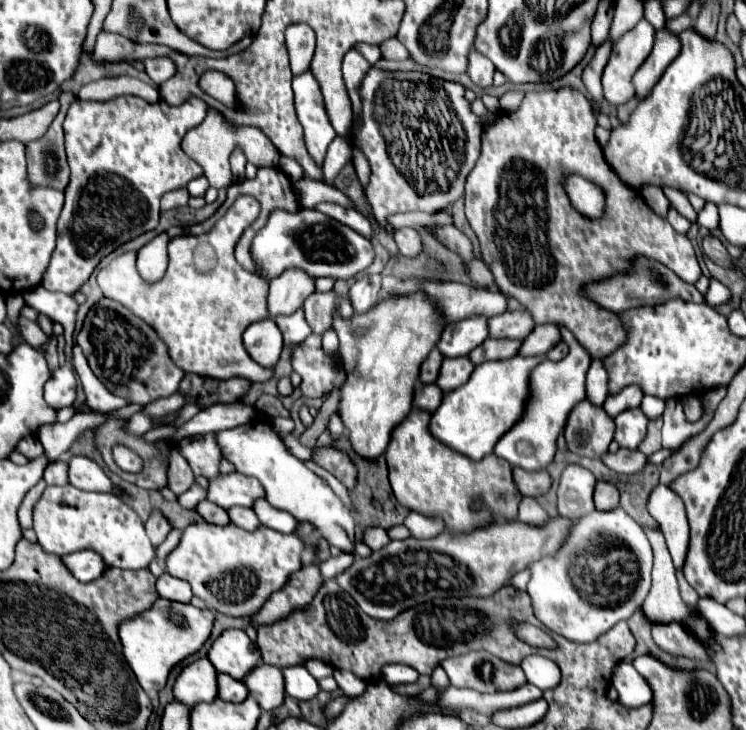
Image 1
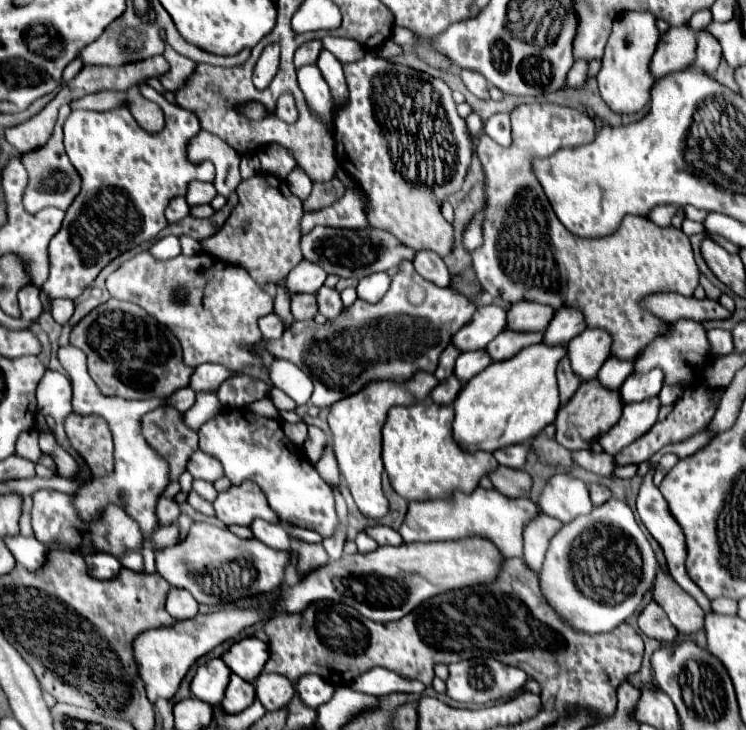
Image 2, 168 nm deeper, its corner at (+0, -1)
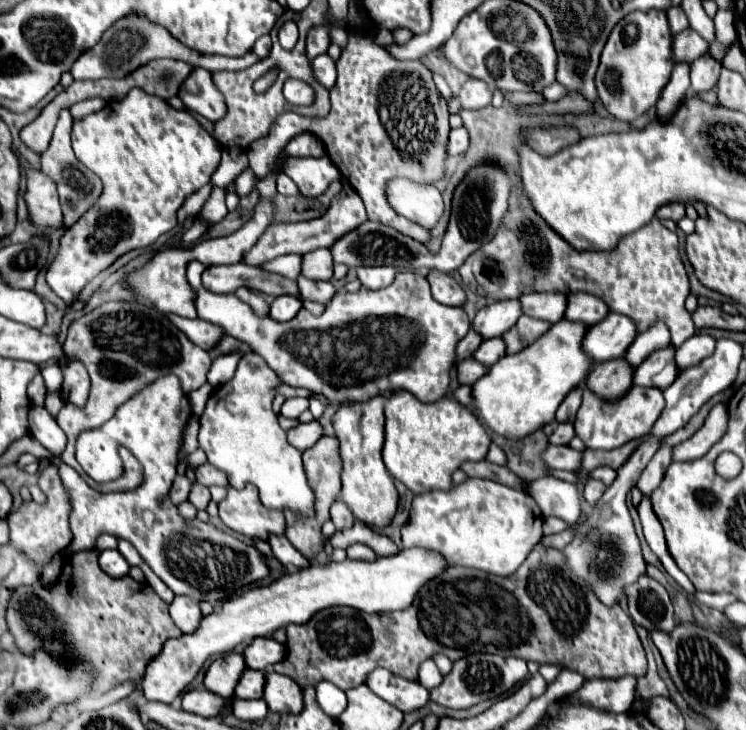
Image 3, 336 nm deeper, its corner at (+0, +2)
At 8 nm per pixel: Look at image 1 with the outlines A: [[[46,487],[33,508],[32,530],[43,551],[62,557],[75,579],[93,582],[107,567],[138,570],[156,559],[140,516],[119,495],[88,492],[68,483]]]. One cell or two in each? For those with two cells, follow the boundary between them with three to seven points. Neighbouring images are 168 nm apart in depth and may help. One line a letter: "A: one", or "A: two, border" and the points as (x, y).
A: two, border (61, 556), (72, 554), (75, 551), (91, 550), (95, 551), (107, 566)

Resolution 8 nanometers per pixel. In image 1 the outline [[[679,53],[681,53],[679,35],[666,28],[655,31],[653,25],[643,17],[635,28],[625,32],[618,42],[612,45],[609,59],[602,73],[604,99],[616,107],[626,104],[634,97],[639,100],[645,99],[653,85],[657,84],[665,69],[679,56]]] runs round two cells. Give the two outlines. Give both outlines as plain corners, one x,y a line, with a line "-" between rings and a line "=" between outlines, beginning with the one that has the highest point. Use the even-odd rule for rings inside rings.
645,17
638,22
635,28
625,32
621,38
612,45
611,53
602,73
602,92
605,100
616,107
626,104
628,100
636,97
636,90
632,82
633,75
637,72
645,59
650,56
654,45
655,28
=
666,28
656,31
650,56
641,64
632,79
639,100
649,95
653,85
657,84
665,69
679,56
679,53
681,53
679,35

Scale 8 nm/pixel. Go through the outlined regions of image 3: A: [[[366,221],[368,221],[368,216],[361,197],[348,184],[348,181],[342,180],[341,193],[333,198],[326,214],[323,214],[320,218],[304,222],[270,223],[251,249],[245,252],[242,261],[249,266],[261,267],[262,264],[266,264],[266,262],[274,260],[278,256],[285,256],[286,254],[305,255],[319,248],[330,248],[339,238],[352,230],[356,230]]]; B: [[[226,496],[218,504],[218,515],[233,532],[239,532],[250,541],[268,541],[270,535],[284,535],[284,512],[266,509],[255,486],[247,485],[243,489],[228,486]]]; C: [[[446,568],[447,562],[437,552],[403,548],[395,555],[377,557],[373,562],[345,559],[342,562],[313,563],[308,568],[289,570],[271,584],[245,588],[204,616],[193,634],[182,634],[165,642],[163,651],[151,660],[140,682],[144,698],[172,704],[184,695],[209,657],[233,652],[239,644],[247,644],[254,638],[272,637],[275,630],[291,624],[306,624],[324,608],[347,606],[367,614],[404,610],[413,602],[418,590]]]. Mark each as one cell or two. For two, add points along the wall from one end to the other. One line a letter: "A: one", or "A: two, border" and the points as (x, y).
A: one
B: one
C: one

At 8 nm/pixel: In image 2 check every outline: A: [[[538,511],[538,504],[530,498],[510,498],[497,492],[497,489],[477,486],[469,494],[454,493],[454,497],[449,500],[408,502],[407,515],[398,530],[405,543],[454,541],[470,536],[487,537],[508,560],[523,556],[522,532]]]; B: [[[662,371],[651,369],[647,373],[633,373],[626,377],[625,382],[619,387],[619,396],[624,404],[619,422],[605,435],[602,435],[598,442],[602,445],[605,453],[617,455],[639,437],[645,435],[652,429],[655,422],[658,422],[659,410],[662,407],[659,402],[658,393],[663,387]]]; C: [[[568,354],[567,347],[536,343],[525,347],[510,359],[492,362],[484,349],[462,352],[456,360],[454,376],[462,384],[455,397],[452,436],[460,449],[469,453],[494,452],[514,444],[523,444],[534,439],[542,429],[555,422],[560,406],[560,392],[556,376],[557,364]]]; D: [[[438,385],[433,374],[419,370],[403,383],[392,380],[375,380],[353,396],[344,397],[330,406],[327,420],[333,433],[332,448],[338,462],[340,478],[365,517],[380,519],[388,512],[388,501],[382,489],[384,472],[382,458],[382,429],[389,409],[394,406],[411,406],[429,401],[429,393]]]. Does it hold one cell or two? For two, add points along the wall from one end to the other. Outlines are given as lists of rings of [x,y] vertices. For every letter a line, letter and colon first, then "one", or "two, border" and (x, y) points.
A: one
B: two, border (657, 396), (640, 400), (624, 404)
C: two, border (492, 362), (477, 373), (462, 386)
D: one

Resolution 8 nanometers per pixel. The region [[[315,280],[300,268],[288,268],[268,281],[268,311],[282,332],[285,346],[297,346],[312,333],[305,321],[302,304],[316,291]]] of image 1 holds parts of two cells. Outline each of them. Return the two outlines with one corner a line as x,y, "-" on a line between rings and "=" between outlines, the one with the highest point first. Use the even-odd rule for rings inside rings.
288,268
280,276
268,281
268,311
270,318
289,315
302,309
305,299
316,291
315,280
300,268
=
302,309
293,314
275,316
274,321
282,332
284,345
288,347
301,344
312,333
311,327
305,321

